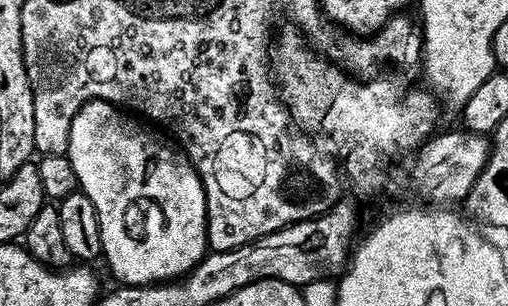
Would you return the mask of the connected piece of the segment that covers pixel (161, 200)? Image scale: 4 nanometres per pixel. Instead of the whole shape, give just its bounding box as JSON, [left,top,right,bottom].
[67,100,209,286]

